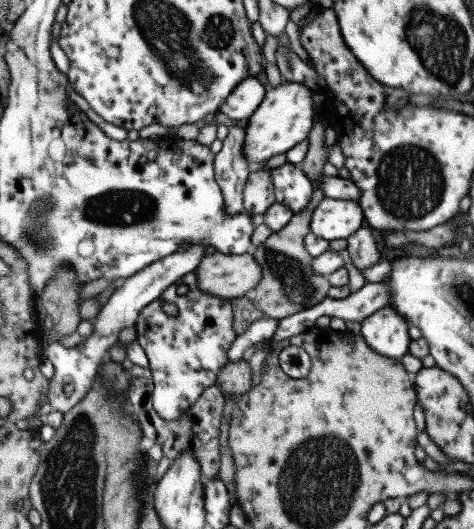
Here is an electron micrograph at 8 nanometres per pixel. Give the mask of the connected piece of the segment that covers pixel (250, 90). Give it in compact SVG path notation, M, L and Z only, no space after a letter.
M262 77L241 81L219 105L218 112L236 121L248 120L265 96L267 87Z

